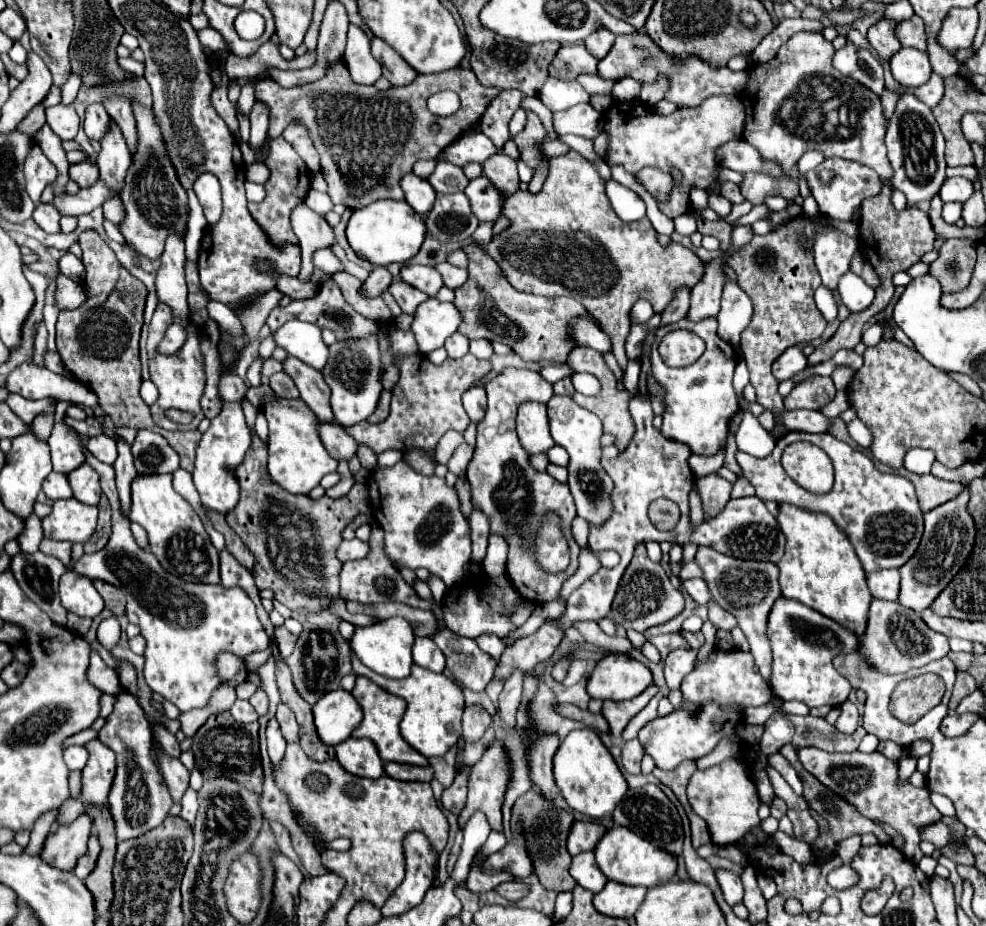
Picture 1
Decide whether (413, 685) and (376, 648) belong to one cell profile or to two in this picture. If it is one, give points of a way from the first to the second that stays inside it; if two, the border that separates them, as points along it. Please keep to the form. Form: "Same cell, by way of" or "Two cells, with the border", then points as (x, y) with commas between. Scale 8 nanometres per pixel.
Two cells, with the border (368, 668), (379, 675), (401, 680), (411, 674), (414, 664)

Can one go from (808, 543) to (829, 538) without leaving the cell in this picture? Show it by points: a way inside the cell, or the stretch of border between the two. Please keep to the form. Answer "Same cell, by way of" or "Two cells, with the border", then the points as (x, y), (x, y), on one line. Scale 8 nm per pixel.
Same cell, by way of (816, 529)

